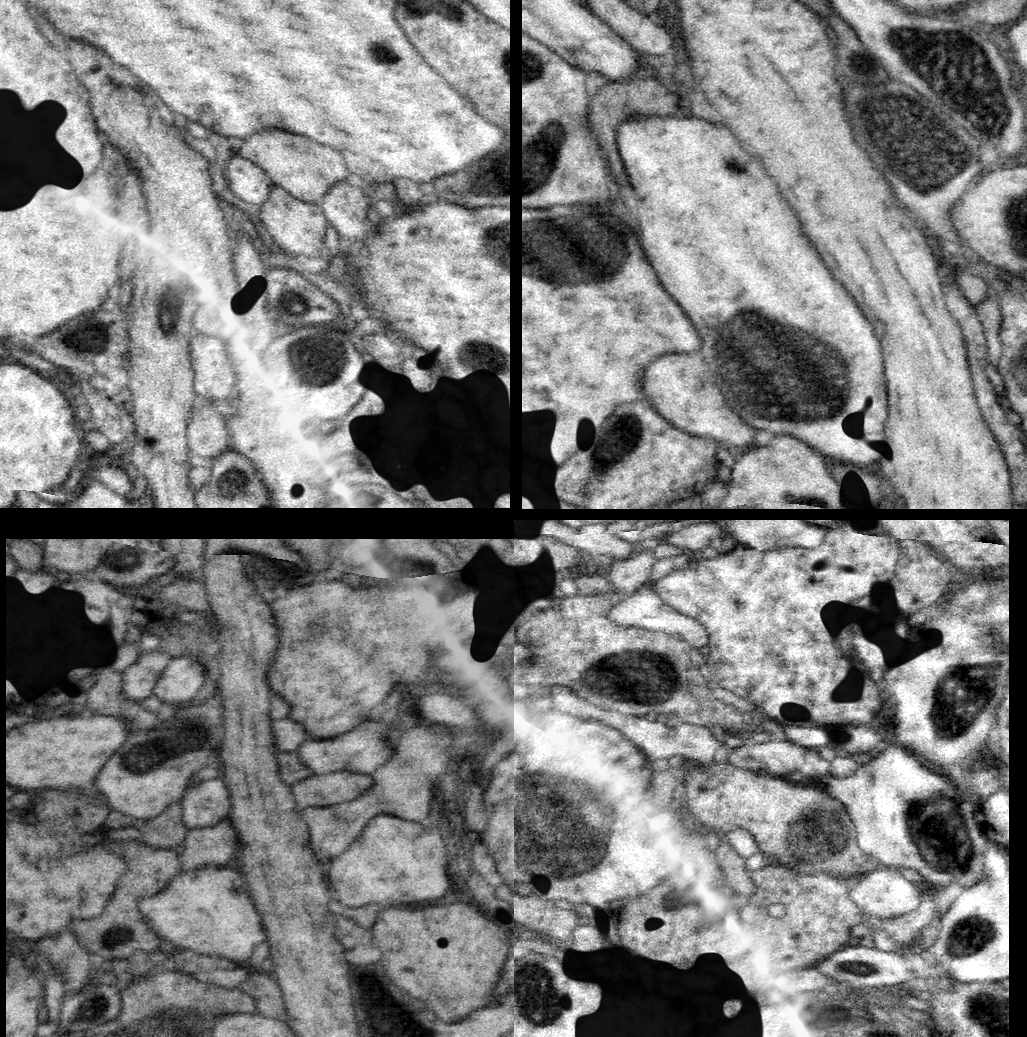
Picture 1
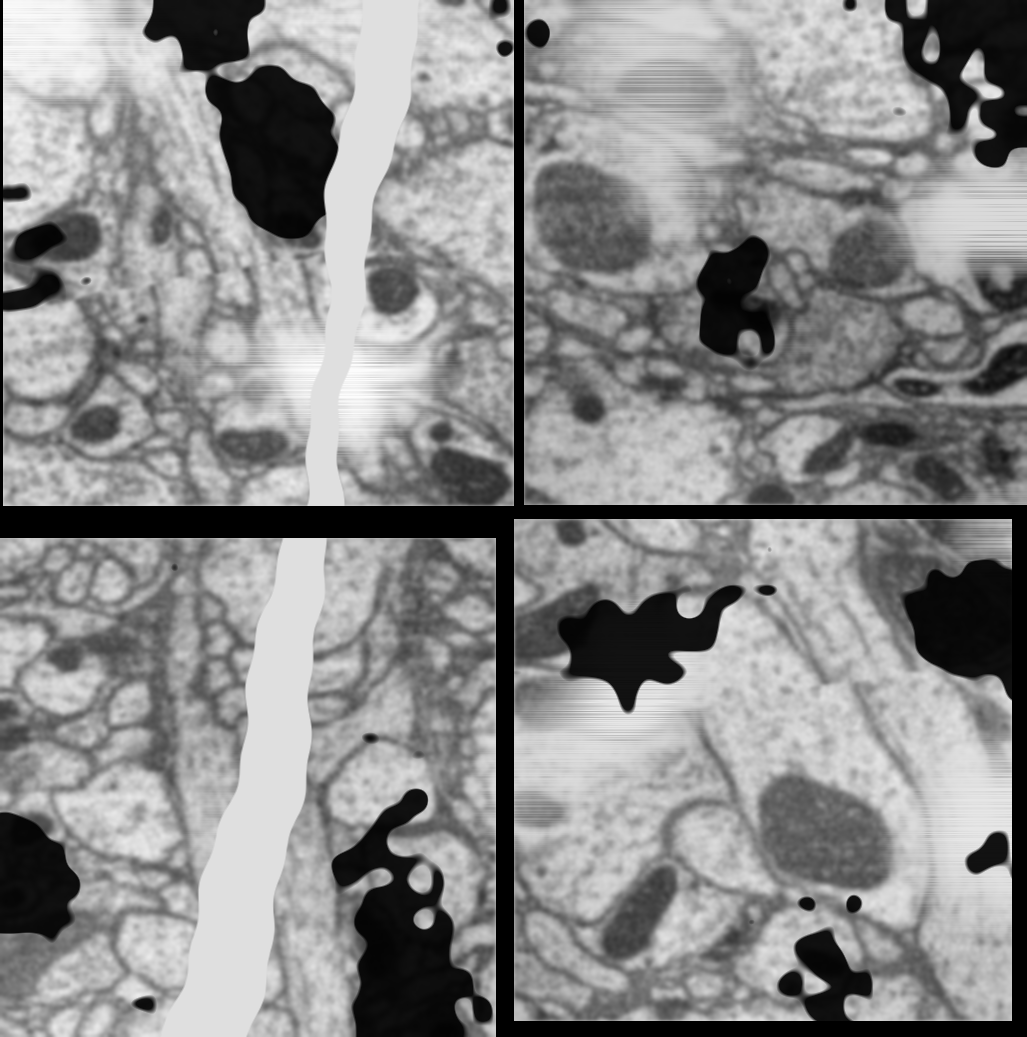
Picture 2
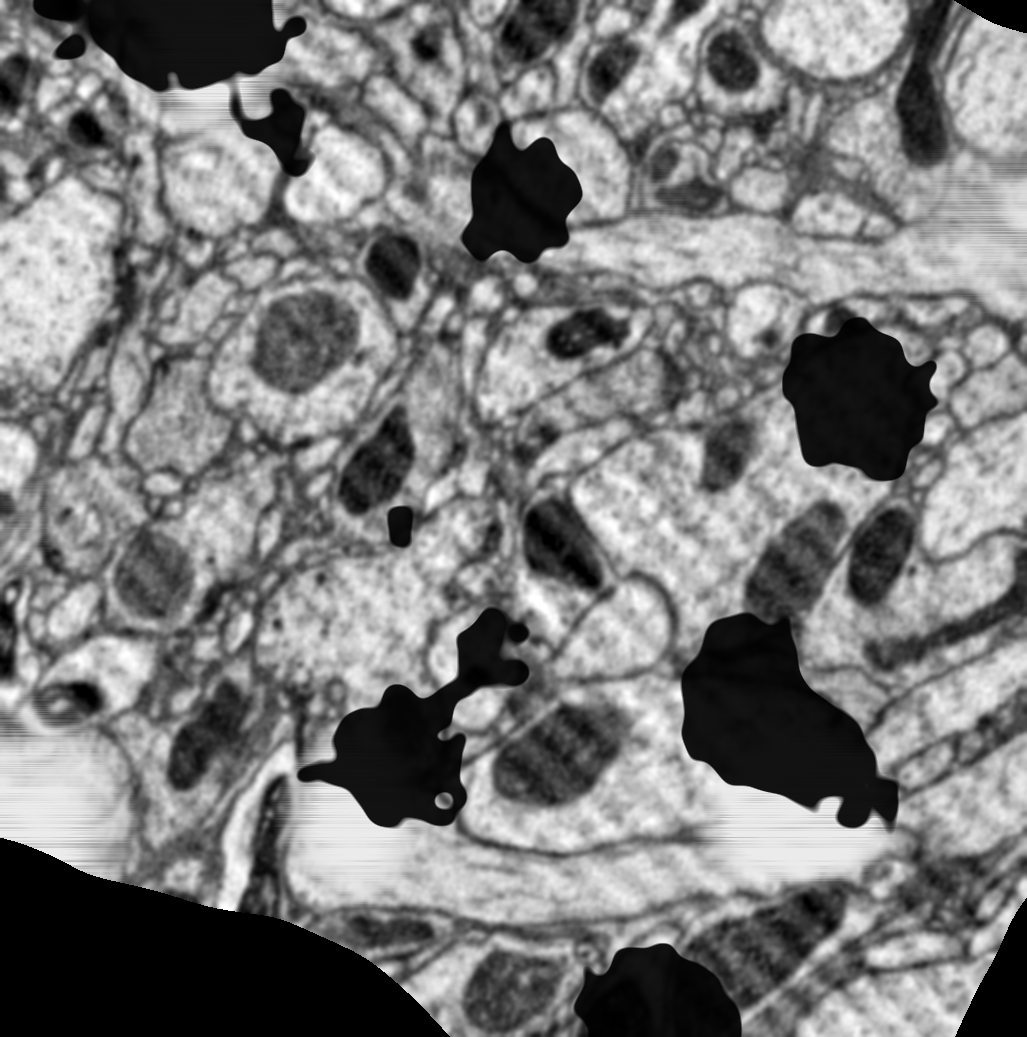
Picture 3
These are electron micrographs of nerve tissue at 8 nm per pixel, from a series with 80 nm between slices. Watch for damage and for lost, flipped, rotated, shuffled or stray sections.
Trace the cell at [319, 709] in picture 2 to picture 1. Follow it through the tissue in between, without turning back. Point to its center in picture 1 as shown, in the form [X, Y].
[329, 790]

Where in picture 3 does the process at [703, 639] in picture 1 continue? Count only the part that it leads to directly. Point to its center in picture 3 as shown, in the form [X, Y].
[441, 490]

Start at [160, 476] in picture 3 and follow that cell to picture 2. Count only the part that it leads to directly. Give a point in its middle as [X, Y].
[782, 278]

